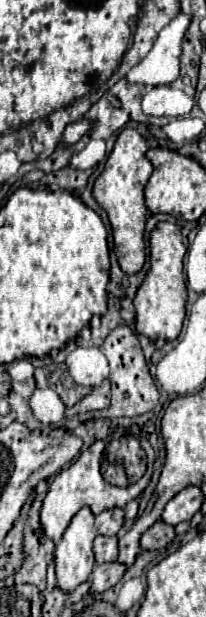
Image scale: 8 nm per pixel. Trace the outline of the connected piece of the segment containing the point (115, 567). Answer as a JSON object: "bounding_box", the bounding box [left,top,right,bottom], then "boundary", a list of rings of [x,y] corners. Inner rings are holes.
{"bounding_box":[92,561,126,593],"boundary":[[[112,561],[112,563],[102,563],[94,569],[92,573],[92,593],[102,593],[106,589],[110,589],[112,585],[116,585],[120,581],[120,577],[124,575],[126,565],[120,561]]]}

